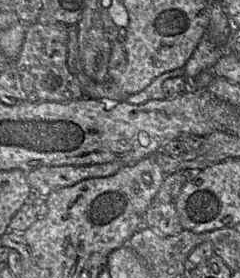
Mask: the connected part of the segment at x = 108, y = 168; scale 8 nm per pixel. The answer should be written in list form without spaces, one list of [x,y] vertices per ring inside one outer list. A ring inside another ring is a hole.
[[[119,162],[81,166],[41,166],[27,174],[27,182],[30,187],[36,188],[43,197],[48,197],[51,192],[72,186],[84,179],[111,176],[123,166]]]

